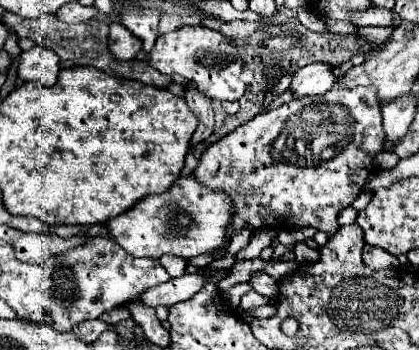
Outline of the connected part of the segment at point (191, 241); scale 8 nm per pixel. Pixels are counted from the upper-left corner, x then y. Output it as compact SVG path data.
M192 175L178 179L168 191L160 193L160 195L150 195L146 199L142 199L136 207L128 209L128 213L122 213L120 217L114 217L112 221L108 221L108 229L112 239L130 255L134 257L150 257L150 259L158 259L166 253L178 255L182 259L190 259L196 255L204 255L204 251L212 251L218 249L220 245L226 245L226 225L232 219L232 201L226 193L222 191L212 191L206 189L202 185L198 185L198 181L194 181Z

